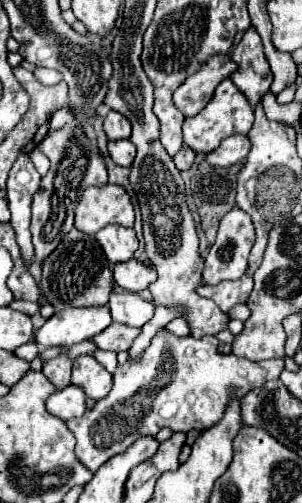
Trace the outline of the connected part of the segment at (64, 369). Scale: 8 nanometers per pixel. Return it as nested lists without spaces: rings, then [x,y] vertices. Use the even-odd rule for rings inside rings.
[[[59,354],[43,364],[43,374],[55,384],[57,390],[71,384],[71,358],[67,354]]]

